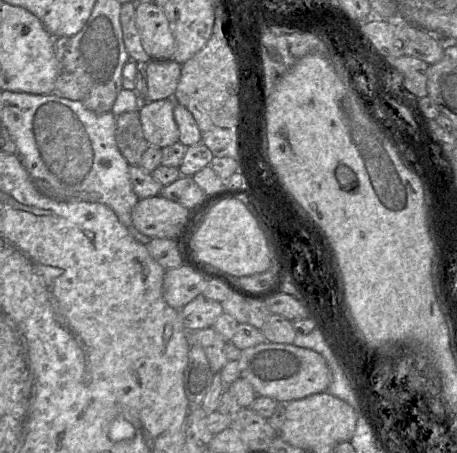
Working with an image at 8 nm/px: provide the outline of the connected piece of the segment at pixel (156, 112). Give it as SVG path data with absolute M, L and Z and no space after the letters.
M173 98L142 101L138 112L144 136L150 145L164 148L179 140L179 130L173 113L174 106Z

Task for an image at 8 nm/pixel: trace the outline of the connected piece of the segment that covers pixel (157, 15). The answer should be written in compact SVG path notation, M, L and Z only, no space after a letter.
M138 2L135 22L151 60L173 60L175 39L164 12L154 2Z

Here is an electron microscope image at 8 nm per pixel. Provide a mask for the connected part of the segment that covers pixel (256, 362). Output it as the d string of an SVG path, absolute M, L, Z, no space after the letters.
M264 342L241 351L239 359L241 377L254 388L257 396L267 396L278 402L305 398L327 391L331 371L325 358L316 351L296 346Z

